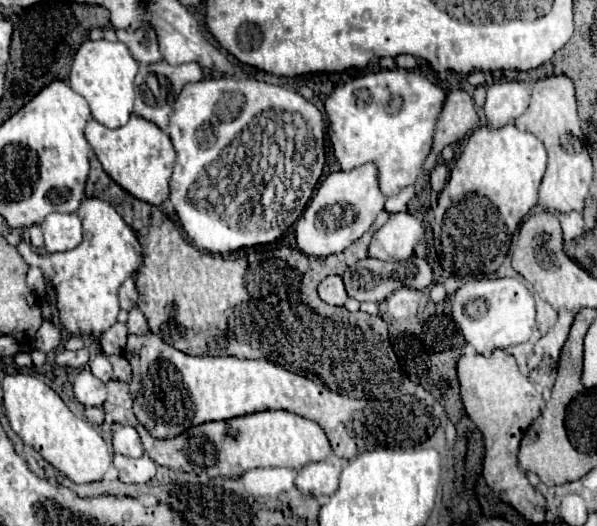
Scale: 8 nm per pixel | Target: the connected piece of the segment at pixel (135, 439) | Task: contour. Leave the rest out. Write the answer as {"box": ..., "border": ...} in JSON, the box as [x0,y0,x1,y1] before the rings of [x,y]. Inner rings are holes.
{"box":[114,426,144,458],"border":[[[116,426],[116,430],[114,430],[114,452],[124,454],[124,456],[132,456],[132,458],[140,458],[144,454],[142,440],[132,426]]]}

